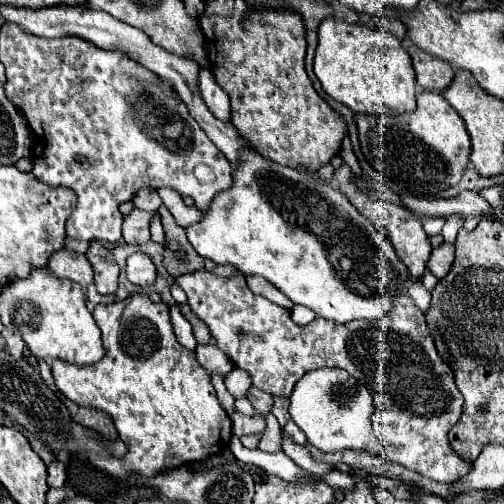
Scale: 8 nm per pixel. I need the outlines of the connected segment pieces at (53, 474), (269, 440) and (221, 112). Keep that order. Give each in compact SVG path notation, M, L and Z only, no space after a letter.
M54 459L48 465L48 485L50 487L64 487L64 481L66 481L66 469L58 459Z
M268 413L268 415L264 415L264 421L266 421L266 427L260 437L258 449L270 451L270 453L282 451L282 429L280 429L276 417L272 413Z
M210 69L198 71L198 93L212 115L222 121L230 121L230 99L220 87L216 87L216 79L212 79Z

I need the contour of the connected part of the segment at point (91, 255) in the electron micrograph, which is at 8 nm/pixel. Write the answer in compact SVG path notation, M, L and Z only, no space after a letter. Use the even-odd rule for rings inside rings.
M90 241L86 259L94 269L94 285L98 293L114 293L118 283L118 263L112 259L112 253L106 247L102 247L100 241Z

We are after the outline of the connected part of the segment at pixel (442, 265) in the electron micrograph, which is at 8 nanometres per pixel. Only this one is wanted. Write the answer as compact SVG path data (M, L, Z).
M444 243L444 245L436 247L436 249L432 249L432 255L428 259L428 267L438 279L442 279L448 273L452 261L454 261L454 245Z

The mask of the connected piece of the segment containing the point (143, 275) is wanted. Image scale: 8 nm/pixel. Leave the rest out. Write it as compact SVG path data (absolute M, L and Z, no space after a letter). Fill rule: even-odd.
M134 253L126 261L126 275L138 287L152 287L156 283L156 265L144 253Z

